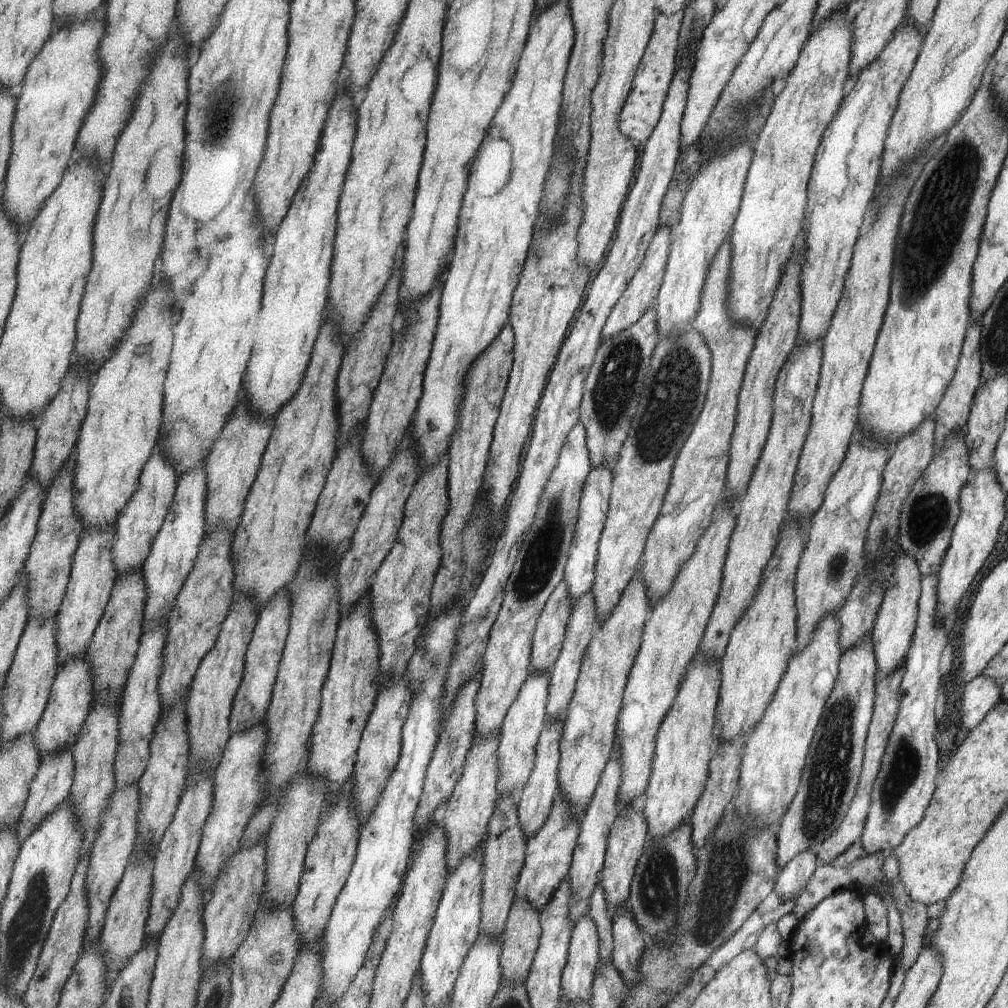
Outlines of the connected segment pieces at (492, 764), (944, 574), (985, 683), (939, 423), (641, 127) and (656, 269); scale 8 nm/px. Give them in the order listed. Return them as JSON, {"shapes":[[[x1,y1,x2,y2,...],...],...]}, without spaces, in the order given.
{"shapes":[[[498,731,483,741,477,741,475,738,475,745,466,756,463,776,447,802,448,808,441,826,448,838,446,861,449,873,457,871,463,859,481,851,486,846,490,832,490,820,495,814,499,801,498,746,500,734,501,731]],[[991,468,971,473,969,480,961,487,958,498,960,511,953,525,947,550,936,572,938,580,935,587,934,624,937,627,942,624,945,615,956,610,967,586,971,584,971,580,975,578,975,574,979,572,979,568,991,554,995,546,997,530,1005,516,1006,509,1003,502,1005,502,1006,495,995,480]],[[979,675,972,678,963,688,961,716,965,728,975,728,987,712,1000,700,1000,686,990,678]],[[979,320,971,321,968,324,967,330,964,334,963,344,960,348,960,357,955,367,954,375,951,382,946,386,945,392,936,406,935,410,935,430,933,439,933,453,937,451,944,441,951,437,954,433,963,430,970,406,973,400,973,395,976,389,980,386,979,373,980,373,980,360,978,357,978,342,980,337,980,324]],[[683,11,676,12,673,16,658,13,650,46,647,47,646,54,642,58,638,74,634,78,634,88,627,97,626,106,620,116,620,128,623,134,633,140,639,140,642,144,650,139,663,114,662,110,676,73,681,24,683,24]],[[660,226,657,234,654,236,653,242,650,244,650,248,647,251,646,259,643,261,642,267,639,268,637,274,625,294,619,299,619,302,615,305,611,316,607,319,606,326,602,330,603,340,611,339,620,332,626,331,629,327,632,327,639,322,646,312,655,307,658,302,658,296,666,275,668,267,668,260,670,259,671,246,671,227]]]}

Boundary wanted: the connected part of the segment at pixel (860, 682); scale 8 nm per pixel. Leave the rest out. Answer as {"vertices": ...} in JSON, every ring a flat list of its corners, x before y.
{"vertices":[[869,634,840,656,835,684,809,743,797,790,775,828,774,861,779,870,803,851,815,854,817,846,839,826,854,797,874,703,875,659,870,642]]}

